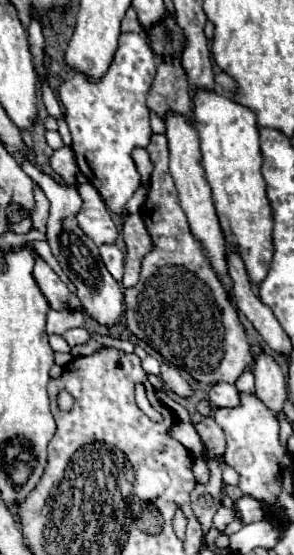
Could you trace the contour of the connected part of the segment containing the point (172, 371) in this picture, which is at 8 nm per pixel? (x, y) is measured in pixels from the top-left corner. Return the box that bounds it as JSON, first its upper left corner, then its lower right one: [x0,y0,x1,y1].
[161,361,193,397]

